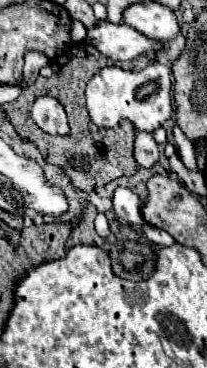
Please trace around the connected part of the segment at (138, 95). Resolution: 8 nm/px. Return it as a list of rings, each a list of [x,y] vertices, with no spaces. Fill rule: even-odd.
[[[153,62],[139,72],[127,72],[118,67],[99,70],[87,84],[87,110],[93,124],[103,128],[113,128],[119,124],[121,118],[127,118],[137,130],[157,130],[161,124],[165,124],[165,120],[171,118],[173,112],[169,68],[159,62]]]

